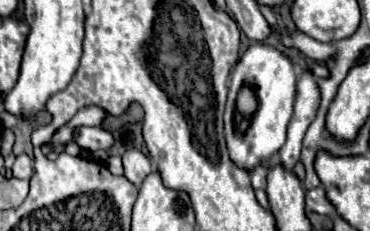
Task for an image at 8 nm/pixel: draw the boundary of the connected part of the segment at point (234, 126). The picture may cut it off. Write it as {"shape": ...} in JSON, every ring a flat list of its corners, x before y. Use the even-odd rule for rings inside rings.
{"shape":[[254,42,252,46,248,46,248,50,240,56,238,64,232,70,228,102,224,112,226,144,230,148,230,158,238,166,252,170,256,164,260,164,262,160,270,158,274,152,280,150,280,146,286,142,286,126,292,118,294,96,296,96,294,62,284,52,276,50,266,42],[242,84,252,86,258,96,258,108,252,114,252,118,244,118,236,110,236,96]]}

